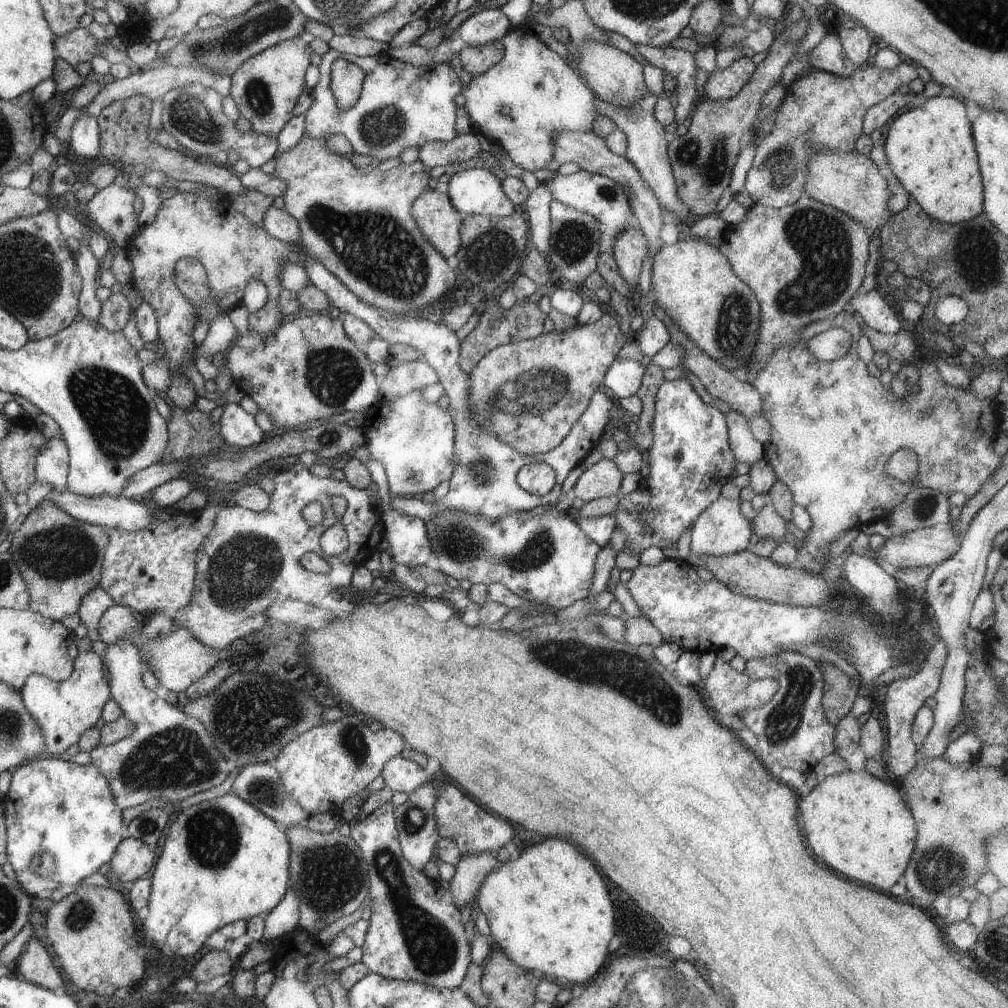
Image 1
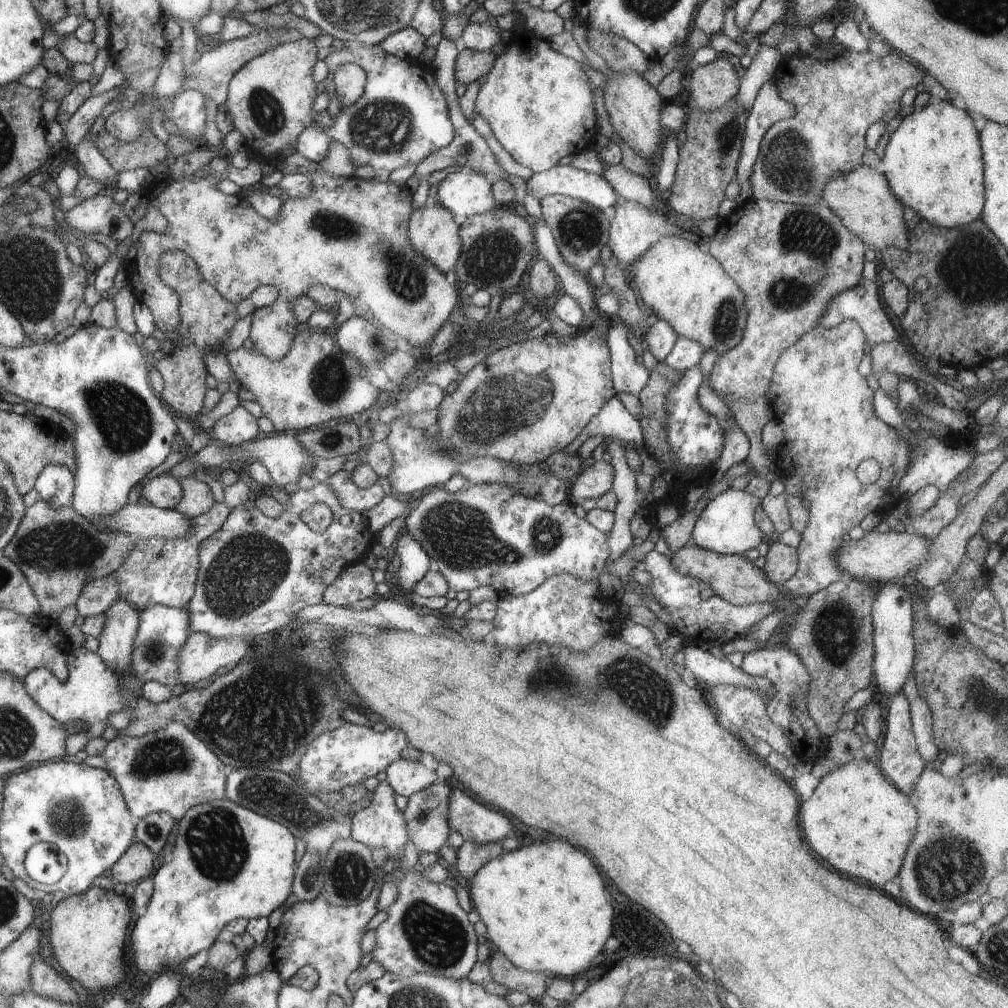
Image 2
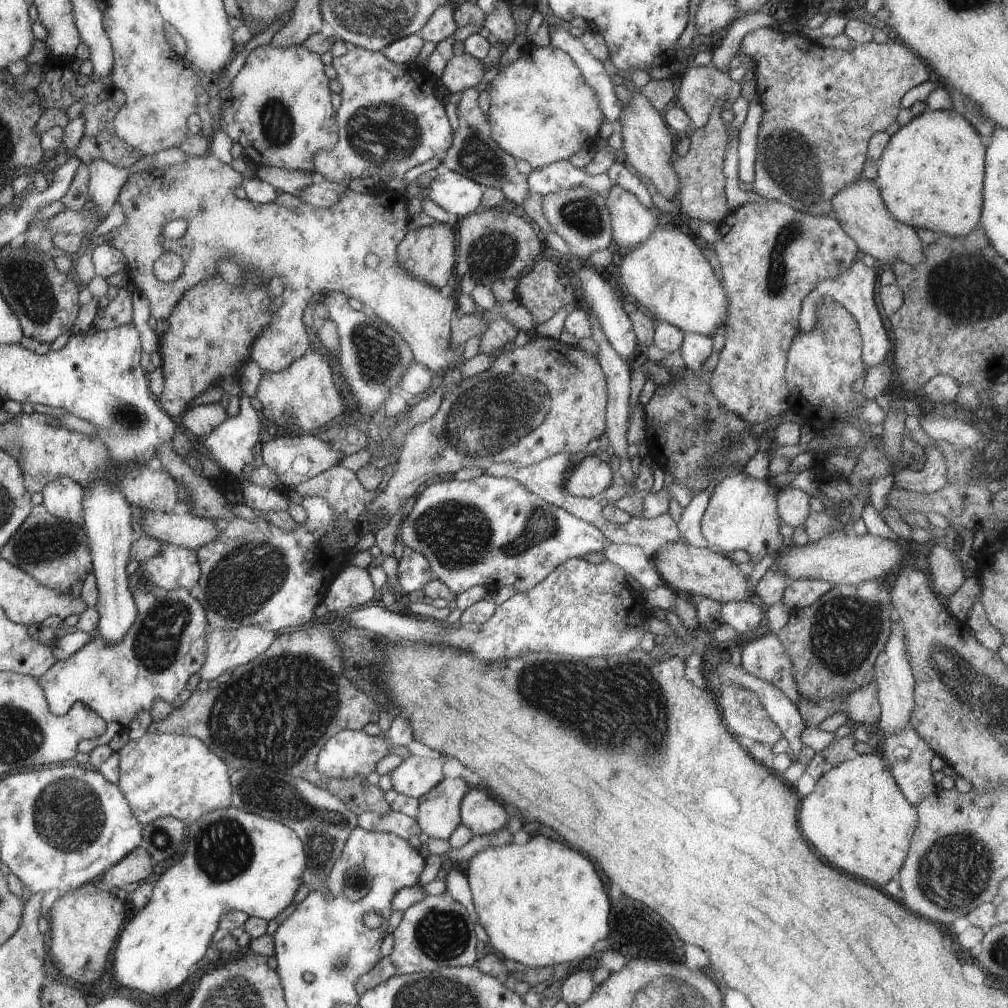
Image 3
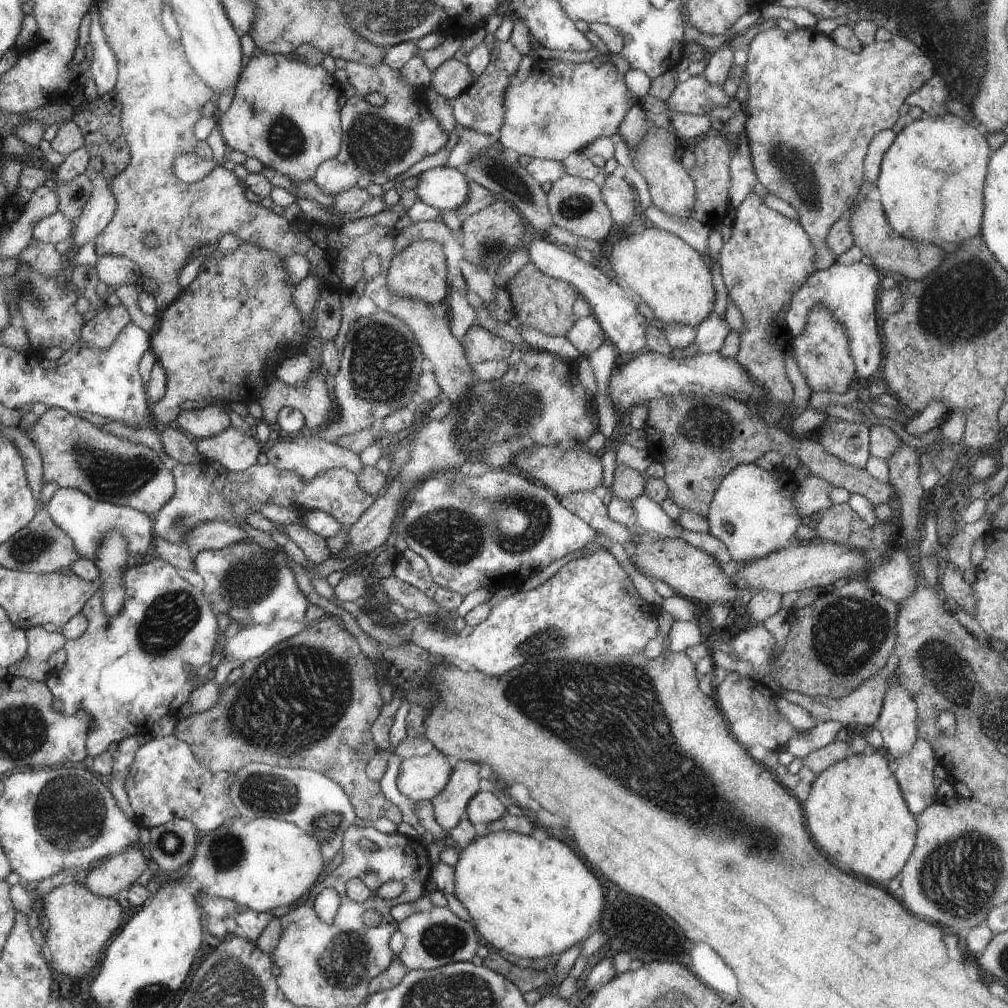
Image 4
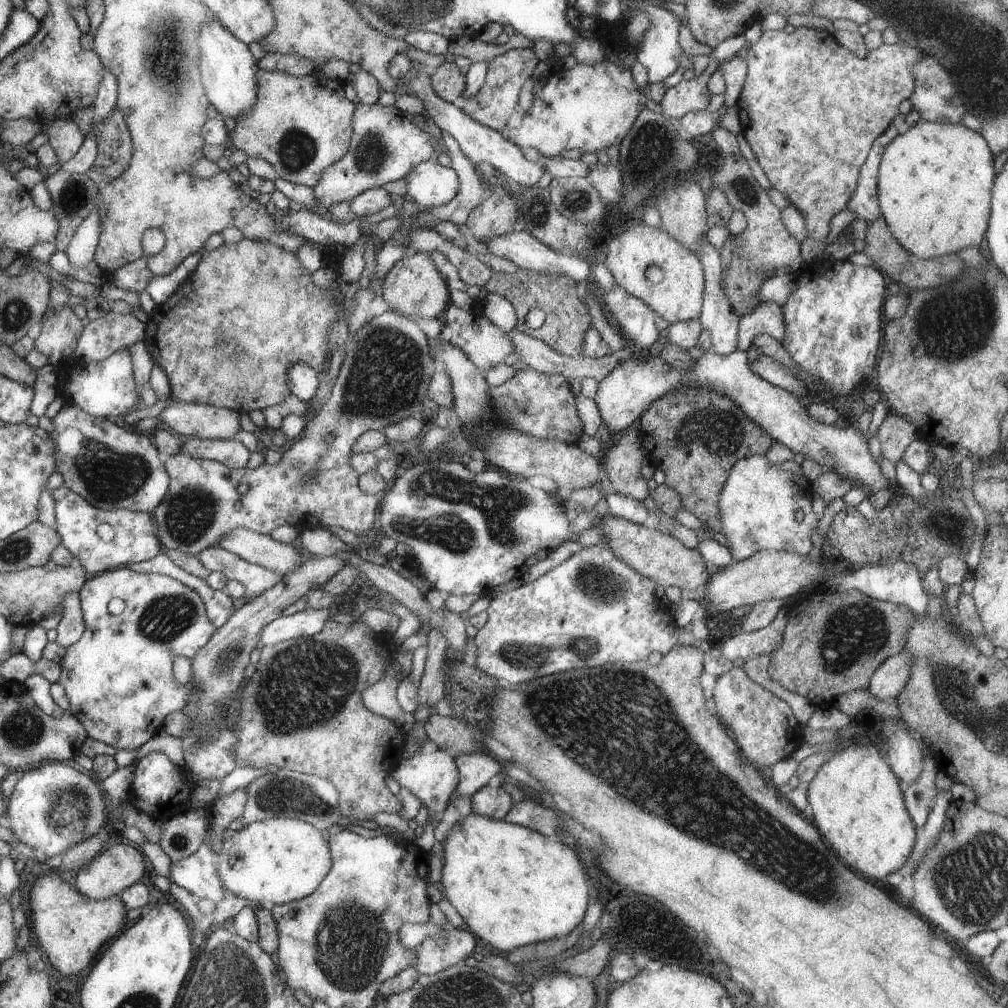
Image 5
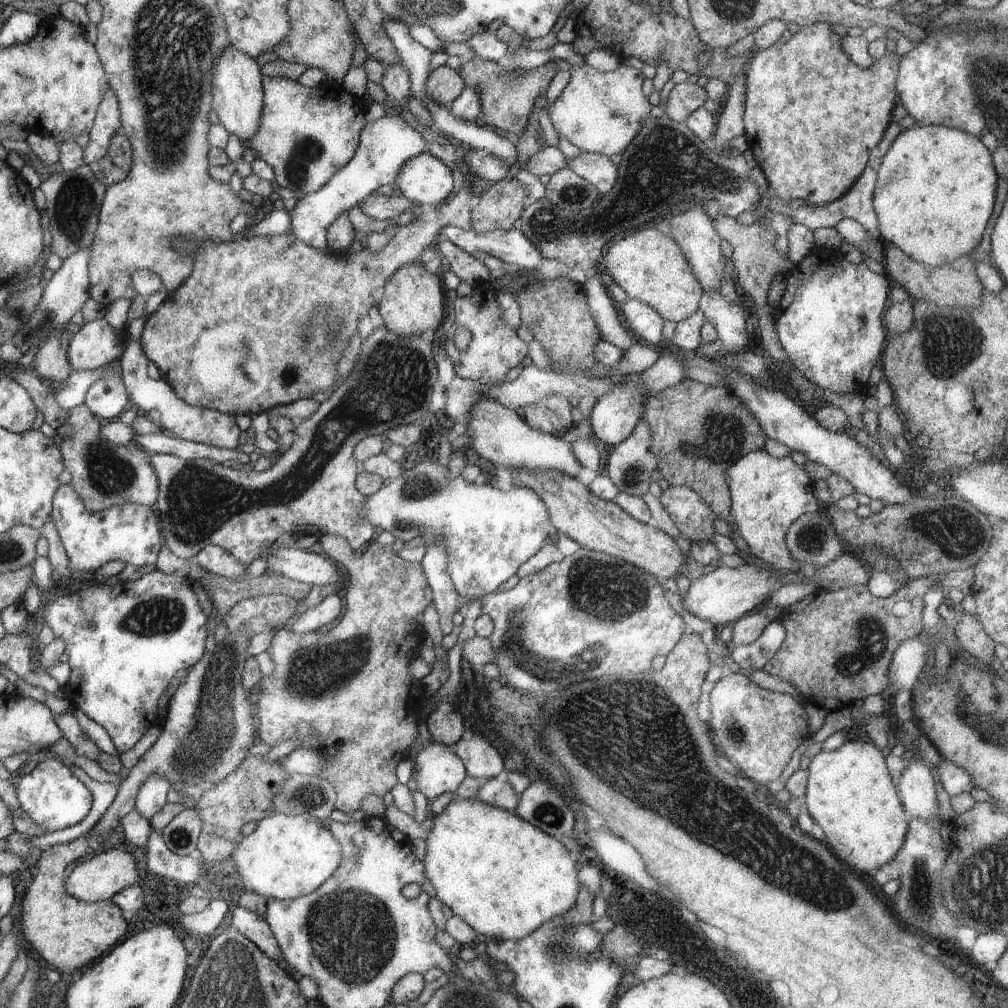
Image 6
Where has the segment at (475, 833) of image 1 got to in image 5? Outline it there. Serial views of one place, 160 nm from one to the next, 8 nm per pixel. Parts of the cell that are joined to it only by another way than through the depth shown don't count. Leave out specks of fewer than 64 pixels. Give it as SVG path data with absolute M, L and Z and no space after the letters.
M490 785L478 789L471 797L473 812L480 816L502 820L512 807L514 800L500 787Z

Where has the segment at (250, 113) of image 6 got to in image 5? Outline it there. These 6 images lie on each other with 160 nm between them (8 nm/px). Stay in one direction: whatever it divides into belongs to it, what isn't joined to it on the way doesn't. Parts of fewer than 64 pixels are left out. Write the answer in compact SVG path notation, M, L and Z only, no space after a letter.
M212 18L212 22L201 30L199 42L201 45L201 81L205 85L205 93L208 95L210 102L219 112L221 118L234 118L235 120L247 114L247 111L254 106L257 101L257 72L259 66L256 66L253 51L249 49L248 44L234 36L226 26L218 19Z

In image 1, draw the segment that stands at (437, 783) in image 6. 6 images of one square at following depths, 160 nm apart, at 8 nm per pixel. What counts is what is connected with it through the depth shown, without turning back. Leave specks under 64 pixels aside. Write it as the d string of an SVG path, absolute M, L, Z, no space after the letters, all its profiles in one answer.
M401 757L391 758L382 769L385 786L394 793L413 793L419 786L430 782L430 776L414 761Z

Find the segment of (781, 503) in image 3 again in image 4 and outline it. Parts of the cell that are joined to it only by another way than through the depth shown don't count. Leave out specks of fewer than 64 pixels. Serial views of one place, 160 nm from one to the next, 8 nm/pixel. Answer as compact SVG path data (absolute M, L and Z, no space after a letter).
M811 475L797 480L796 483L797 488L793 498L796 502L796 510L802 518L811 517L819 510L830 509L833 506L830 502L830 491L833 486L826 480Z

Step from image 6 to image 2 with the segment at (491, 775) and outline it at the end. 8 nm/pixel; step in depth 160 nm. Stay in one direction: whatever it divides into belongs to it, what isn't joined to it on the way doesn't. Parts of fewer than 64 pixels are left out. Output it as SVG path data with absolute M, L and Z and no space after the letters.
M442 781L434 782L424 790L409 796L403 815L409 840L414 842L418 854L437 853L448 841L452 830L448 812L452 791L452 786Z

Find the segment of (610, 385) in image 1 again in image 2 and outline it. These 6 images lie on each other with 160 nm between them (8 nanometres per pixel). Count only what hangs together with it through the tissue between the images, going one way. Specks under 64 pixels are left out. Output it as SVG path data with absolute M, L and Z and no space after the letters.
M624 323L614 324L606 333L605 341L611 354L612 382L617 393L638 394L647 385L651 372L638 364L628 338L628 327Z

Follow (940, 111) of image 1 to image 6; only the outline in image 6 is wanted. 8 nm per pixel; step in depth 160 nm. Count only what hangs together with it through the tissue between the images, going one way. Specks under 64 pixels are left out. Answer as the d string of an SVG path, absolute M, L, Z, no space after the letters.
M916 125L912 129L902 131L890 145L887 153L882 157L879 169L877 170L876 186L873 196L873 207L878 219L879 238L884 243L889 243L898 247L906 256L914 259L916 262L931 266L941 267L954 262L961 256L968 255L969 252L980 244L984 228L988 220L993 216L994 204L996 202L996 188L999 181L998 173L993 165L992 155L988 148L982 143L980 138L969 132L945 127L944 125Z

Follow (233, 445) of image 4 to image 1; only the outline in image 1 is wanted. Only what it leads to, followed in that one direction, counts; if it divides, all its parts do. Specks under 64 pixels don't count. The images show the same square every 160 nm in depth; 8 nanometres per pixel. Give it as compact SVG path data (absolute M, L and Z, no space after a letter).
M228 403L223 408L219 433L226 444L241 448L260 445L264 440L264 432L254 422L254 416L246 414L240 403Z

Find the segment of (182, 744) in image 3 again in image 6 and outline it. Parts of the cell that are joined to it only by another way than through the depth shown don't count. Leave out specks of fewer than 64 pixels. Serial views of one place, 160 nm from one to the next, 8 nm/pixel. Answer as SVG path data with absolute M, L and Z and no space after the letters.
M151 774L141 789L138 791L135 802L136 812L146 820L150 820L154 814L158 814L166 802L166 795L171 788L172 782L164 775Z

